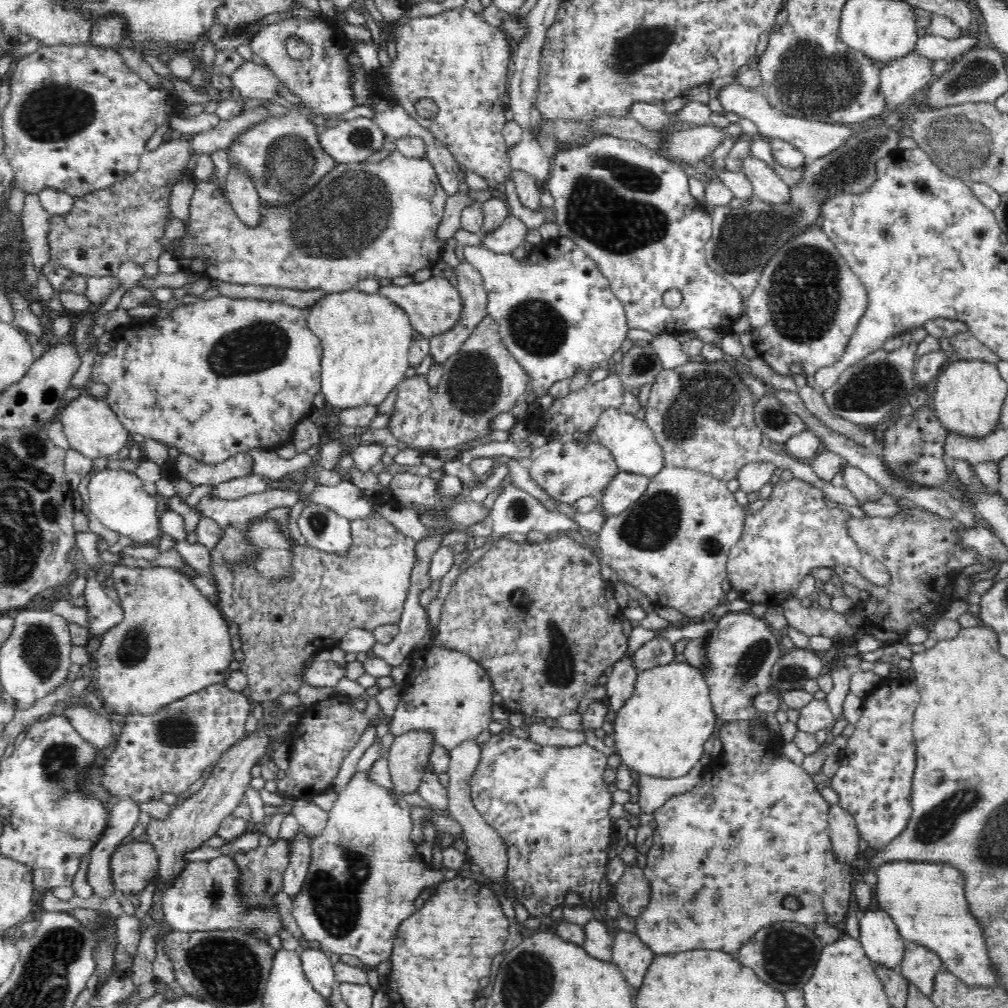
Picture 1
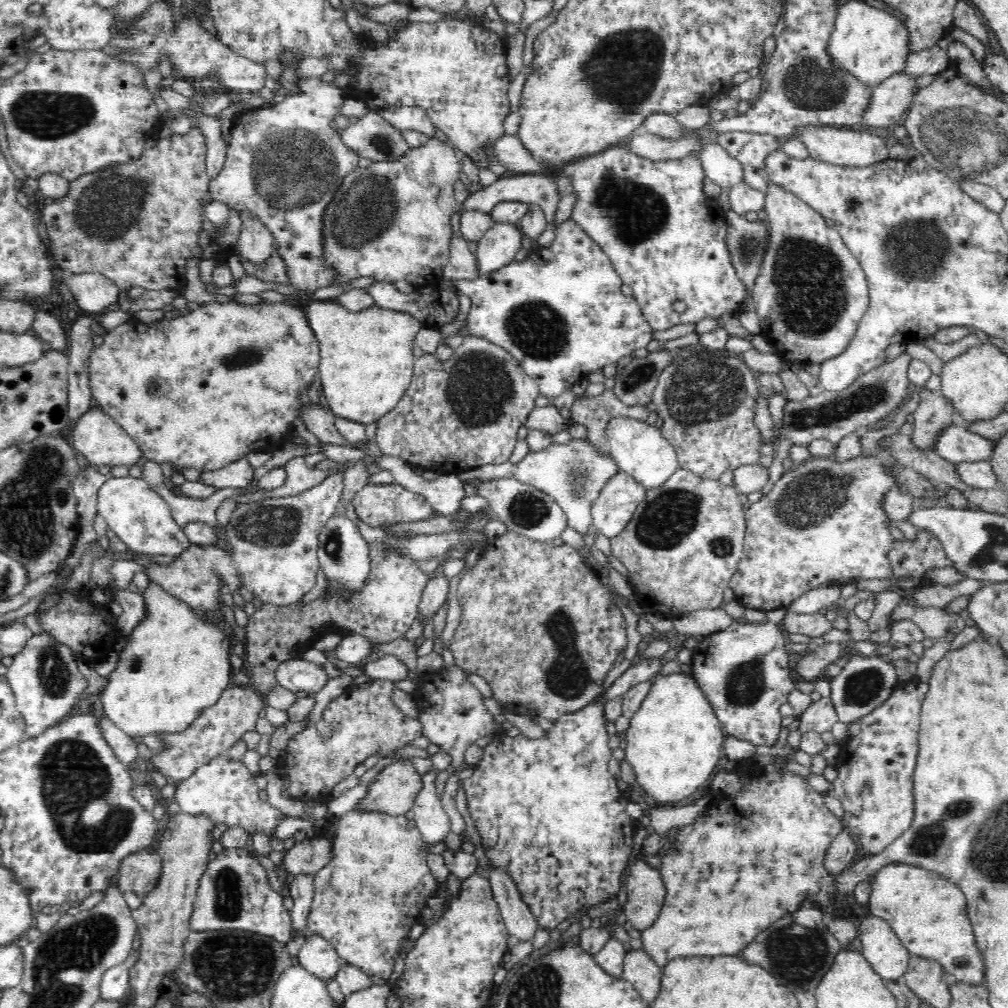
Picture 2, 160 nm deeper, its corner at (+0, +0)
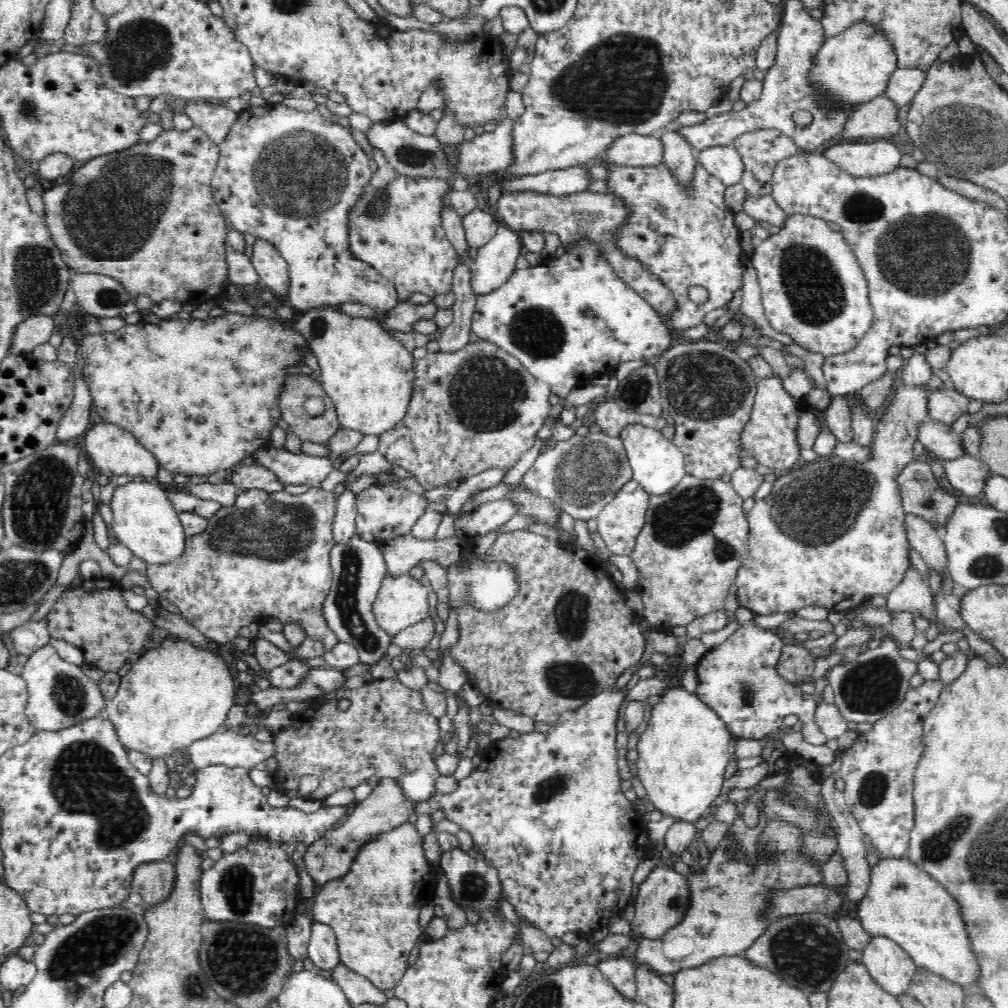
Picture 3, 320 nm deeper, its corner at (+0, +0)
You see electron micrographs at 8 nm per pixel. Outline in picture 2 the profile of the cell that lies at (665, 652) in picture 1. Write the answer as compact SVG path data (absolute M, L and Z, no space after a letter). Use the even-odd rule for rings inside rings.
M662 657L658 658L638 658L629 668L617 678L597 699L594 699L581 710L566 714L553 721L553 727L548 731L546 738L540 740L528 738L524 734L515 737L509 737L507 734L495 735L493 740L483 747L484 754L482 760L475 766L472 776L464 778L462 786L467 800L468 812L476 824L478 834L482 837L482 844L488 858L492 859L492 863L500 867L506 867L508 873L514 877L516 886L518 887L521 899L528 904L531 913L534 915L538 926L544 927L550 931L554 930L558 924L566 920L568 916L572 916L576 910L594 904L600 904L616 897L618 890L622 886L622 872L628 868L628 865L634 860L632 851L630 851L630 838L634 834L632 830L634 820L626 815L626 804L628 803L628 794L622 792L616 786L616 778L608 771L608 762L612 758L612 750L608 746L609 735L606 731L606 720L604 720L602 709L603 702L612 697L620 697L628 687L634 686L634 683L647 683L651 678L662 670L665 662Z

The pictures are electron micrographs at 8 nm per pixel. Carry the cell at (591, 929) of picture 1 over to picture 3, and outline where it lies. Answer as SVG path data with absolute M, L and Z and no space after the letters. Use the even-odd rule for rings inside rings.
M621 956L601 960L598 964L599 970L604 977L620 992L623 996L636 999L636 983L634 983L634 970L636 966L632 960Z

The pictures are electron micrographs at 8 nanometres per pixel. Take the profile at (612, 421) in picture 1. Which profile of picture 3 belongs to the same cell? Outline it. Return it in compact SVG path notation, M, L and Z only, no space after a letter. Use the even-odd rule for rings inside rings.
M630 423L619 430L619 440L623 446L627 463L632 469L633 479L649 496L660 496L672 490L686 474L683 452L658 429L643 424Z

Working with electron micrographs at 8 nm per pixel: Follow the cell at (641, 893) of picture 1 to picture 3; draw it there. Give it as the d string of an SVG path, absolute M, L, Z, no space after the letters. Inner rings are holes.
M671 862L658 864L652 868L642 884L638 884L636 904L634 904L634 920L638 932L646 938L657 939L666 929L675 925L687 907L687 888L683 875L678 874L671 867Z

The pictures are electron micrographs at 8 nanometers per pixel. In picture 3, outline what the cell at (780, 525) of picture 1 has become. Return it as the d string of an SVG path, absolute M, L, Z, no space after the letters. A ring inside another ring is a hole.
M902 385L896 390L894 398L890 402L886 412L879 421L875 422L875 430L873 439L869 447L869 457L863 461L842 460L834 454L826 458L812 461L802 462L793 468L790 473L773 484L772 491L764 500L756 501L750 512L746 512L745 516L749 526L749 550L748 555L742 561L741 567L735 576L735 582L732 586L736 592L737 600L740 607L749 609L754 615L772 615L773 613L792 613L800 610L804 606L824 606L829 611L845 611L848 608L856 608L863 604L870 596L879 595L885 597L892 588L894 588L908 572L910 561L908 551L910 550L907 540L907 533L904 529L904 514L901 504L901 495L897 479L900 472L906 468L906 464L914 458L913 445L918 436L918 428L921 424L928 420L926 414L926 395L928 390L923 386L906 386Z

